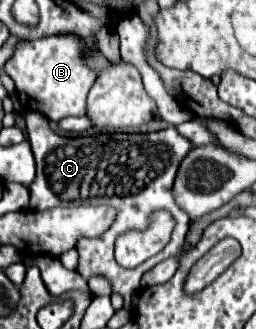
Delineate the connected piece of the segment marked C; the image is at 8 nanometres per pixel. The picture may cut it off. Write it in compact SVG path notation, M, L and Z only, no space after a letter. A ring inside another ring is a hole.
M25 112L27 136L37 162L37 176L29 186L31 192L31 210L51 210L51 208L71 208L71 206L111 206L117 210L115 224L103 236L97 238L81 238L77 242L79 252L79 268L77 272L89 280L91 274L103 274L111 280L113 292L119 292L125 298L125 308L133 310L137 306L137 290L141 276L151 270L161 260L175 256L185 240L189 230L189 216L183 212L173 198L173 182L179 164L195 148L193 142L183 138L177 128L169 126L159 132L149 134L95 134L95 136L59 136L51 130L47 116L41 112ZM165 208L175 218L175 230L171 242L165 246L165 256L155 256L139 264L137 268L121 268L113 256L113 242L121 232L131 228L145 228L145 222L153 210Z

